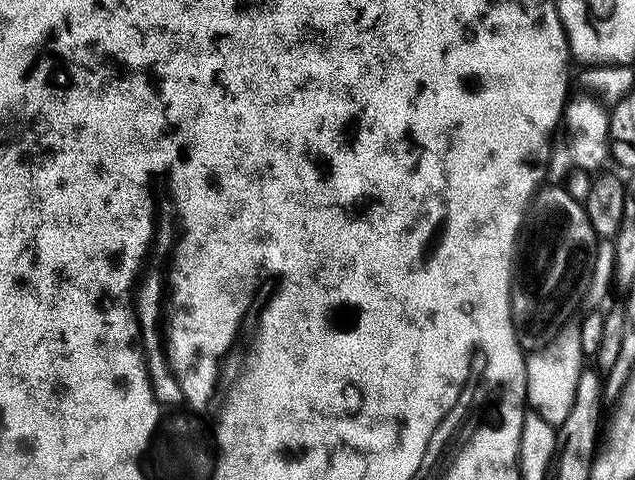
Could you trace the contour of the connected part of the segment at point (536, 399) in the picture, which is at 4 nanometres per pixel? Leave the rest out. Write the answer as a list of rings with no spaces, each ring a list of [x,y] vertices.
[[[567,323],[547,345],[533,350],[526,358],[526,399],[529,408],[550,425],[562,425],[564,419],[568,419],[568,411],[572,411],[583,368],[580,324]]]

